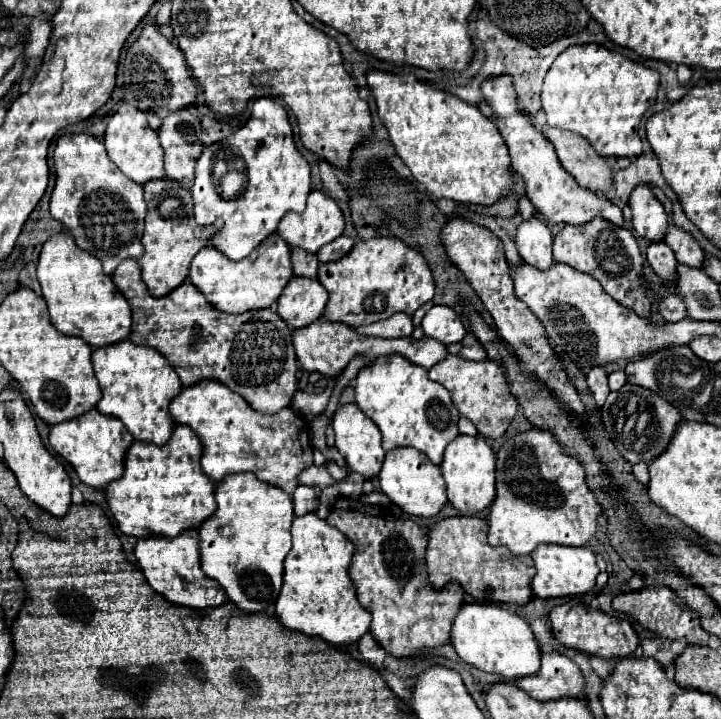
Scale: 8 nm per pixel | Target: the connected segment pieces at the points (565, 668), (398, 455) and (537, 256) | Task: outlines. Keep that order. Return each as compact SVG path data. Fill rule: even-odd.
M543 651L539 673L521 677L515 685L537 701L551 701L565 695L583 697L583 675L579 667L557 651Z
M399 447L385 455L385 461L383 461L383 467L379 473L379 485L381 485L381 491L393 503L397 503L403 511L417 515L417 517L433 517L447 503L439 465L433 465L429 461L429 457L423 457L423 453L419 453L417 449L411 449L411 447Z
M533 215L531 219L521 221L515 235L515 245L521 259L537 269L549 269L553 265L551 255L551 231L547 229L545 221Z

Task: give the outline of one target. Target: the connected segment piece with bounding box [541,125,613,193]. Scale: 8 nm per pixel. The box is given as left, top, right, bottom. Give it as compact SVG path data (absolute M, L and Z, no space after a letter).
M543 125L541 133L555 145L561 165L575 177L575 181L595 193L607 193L613 187L613 171L605 157L599 157L591 143L575 133L559 131Z

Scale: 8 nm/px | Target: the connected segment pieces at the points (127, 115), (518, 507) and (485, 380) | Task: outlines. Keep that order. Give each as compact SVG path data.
M121 107L117 113L113 113L109 117L103 141L105 141L105 147L107 147L107 153L109 153L111 161L129 179L133 179L135 183L147 183L151 179L165 177L165 171L163 171L163 149L159 145L157 133L147 123L145 111Z
M533 427L501 445L497 451L497 495L487 511L487 541L491 547L505 545L515 555L529 555L539 543L581 547L595 535L599 515L601 505L595 501L595 495L585 483L581 463L567 453L565 445L559 443L551 431Z
M447 355L443 361L439 361L429 369L429 379L445 385L459 413L471 419L483 437L489 437L489 439L501 437L519 409L519 399L511 395L503 367L497 361L487 359L487 361L475 363L459 355Z

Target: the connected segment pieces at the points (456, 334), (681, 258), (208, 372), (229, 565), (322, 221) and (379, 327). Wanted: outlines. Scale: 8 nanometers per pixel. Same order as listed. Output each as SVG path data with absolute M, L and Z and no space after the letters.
M433 305L423 317L421 327L427 337L433 337L445 345L459 343L467 333L459 313L447 305Z
M669 223L663 241L673 249L679 263L685 263L689 267L701 267L703 249L699 247L699 243L687 231L683 231L677 225Z
M135 259L121 261L111 277L133 311L129 339L165 355L185 385L203 379L221 381L259 413L277 413L289 405L297 391L297 363L291 327L273 309L229 315L209 305L203 293L187 281L165 297L155 299L141 281L141 269Z
M237 473L237 477L225 477L215 485L217 509L199 527L199 555L201 569L207 577L215 579L227 593L227 597L245 613L265 611L277 601L283 583L283 561L291 551L291 521L293 499L283 489L259 481L253 473Z
M311 191L307 209L303 213L287 213L281 219L277 233L289 247L301 247L315 253L325 243L337 239L343 229L345 221L339 205L321 191Z
M395 313L395 317L389 317L387 321L377 321L375 325L365 325L355 331L367 337L409 337L413 327L413 317L407 317L405 313Z

